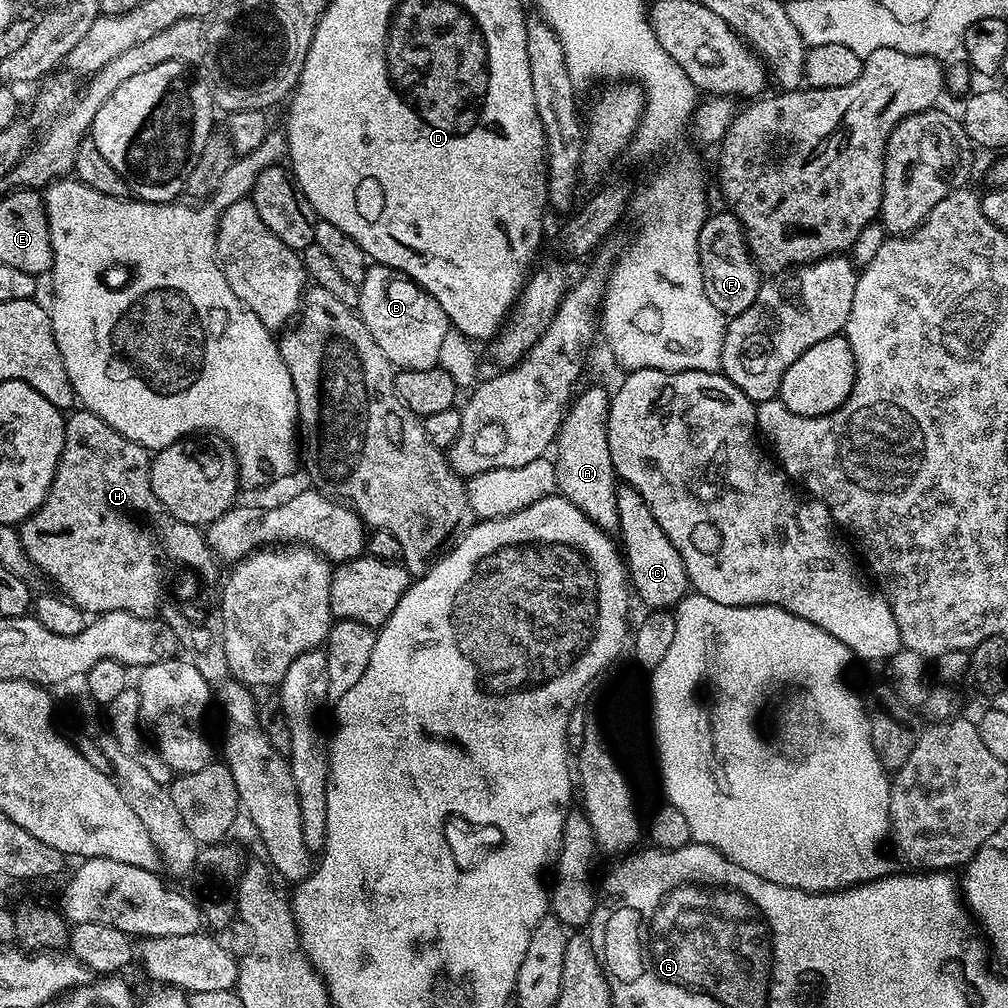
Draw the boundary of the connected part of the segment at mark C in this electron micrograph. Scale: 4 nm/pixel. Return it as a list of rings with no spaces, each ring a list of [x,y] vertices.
[[[621,483],[617,490],[618,540],[622,545],[622,555],[626,561],[631,591],[645,604],[648,610],[672,610],[689,595],[690,585],[682,554],[674,550],[674,542],[666,538],[662,526],[654,522],[650,506],[631,486]]]

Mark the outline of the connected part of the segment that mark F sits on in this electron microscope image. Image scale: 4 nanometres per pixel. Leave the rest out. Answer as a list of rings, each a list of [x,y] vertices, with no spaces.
[[[727,210],[713,211],[698,234],[698,254],[706,298],[710,298],[710,302],[725,318],[742,314],[742,310],[750,307],[758,294],[762,273],[748,251],[740,219]]]

